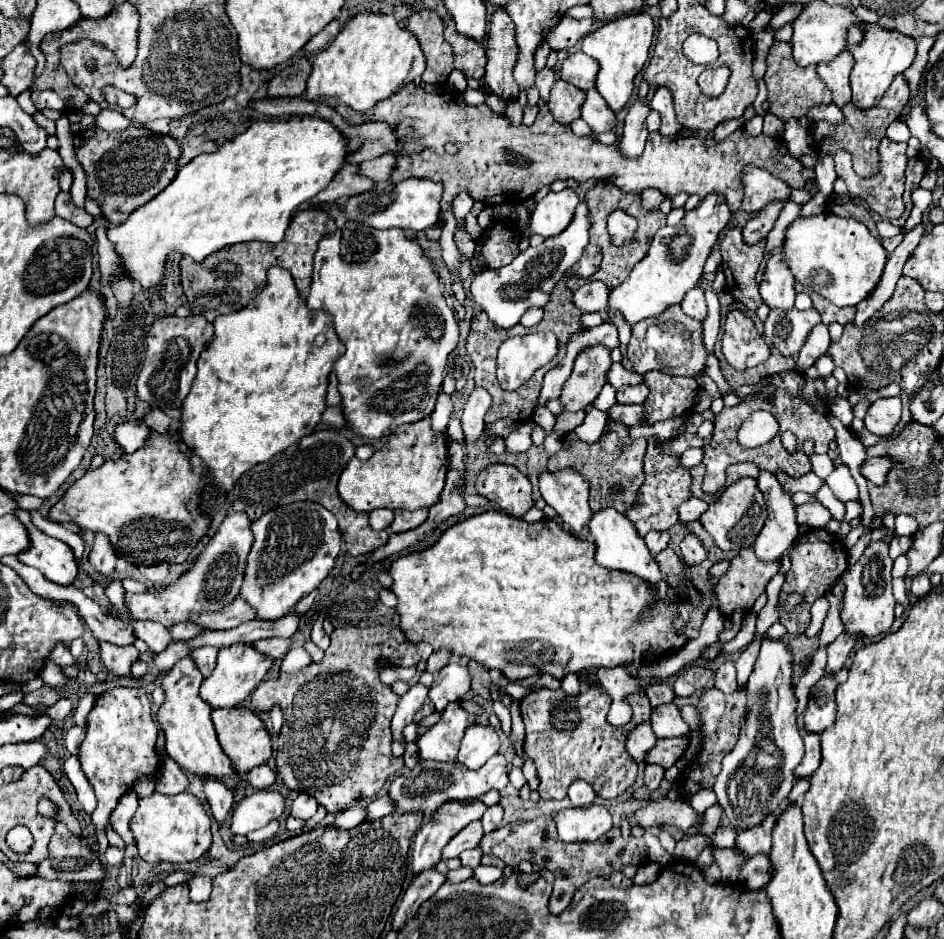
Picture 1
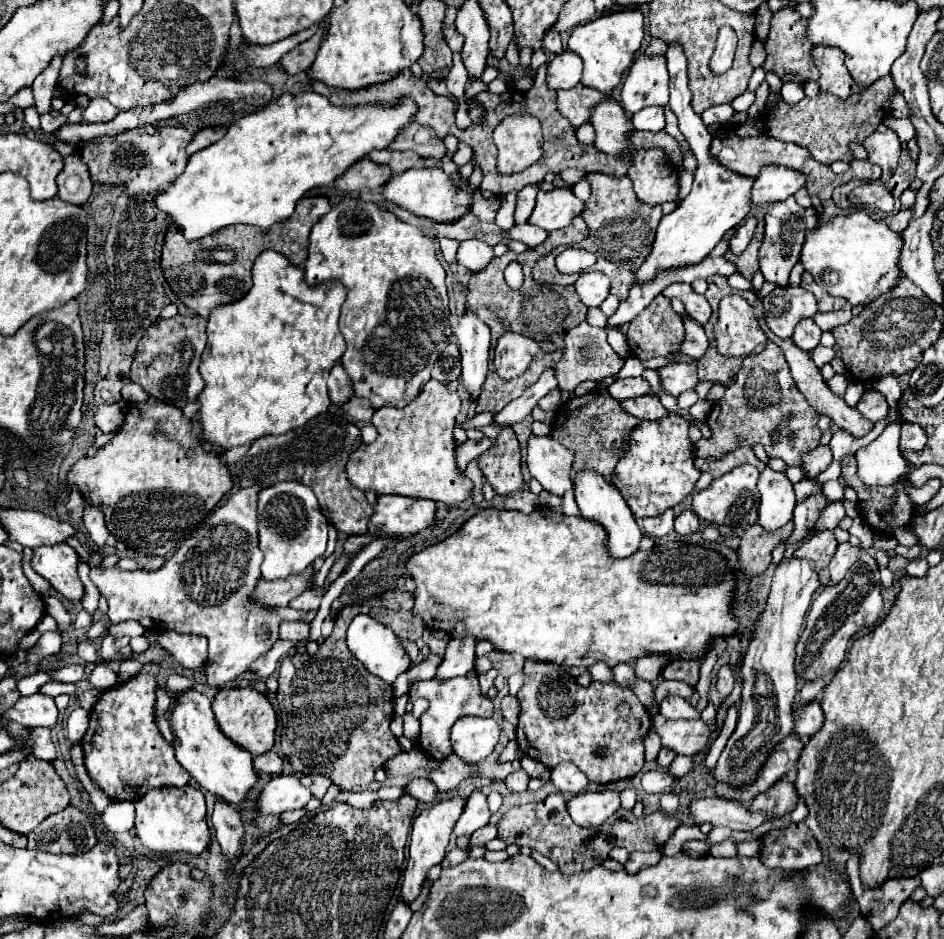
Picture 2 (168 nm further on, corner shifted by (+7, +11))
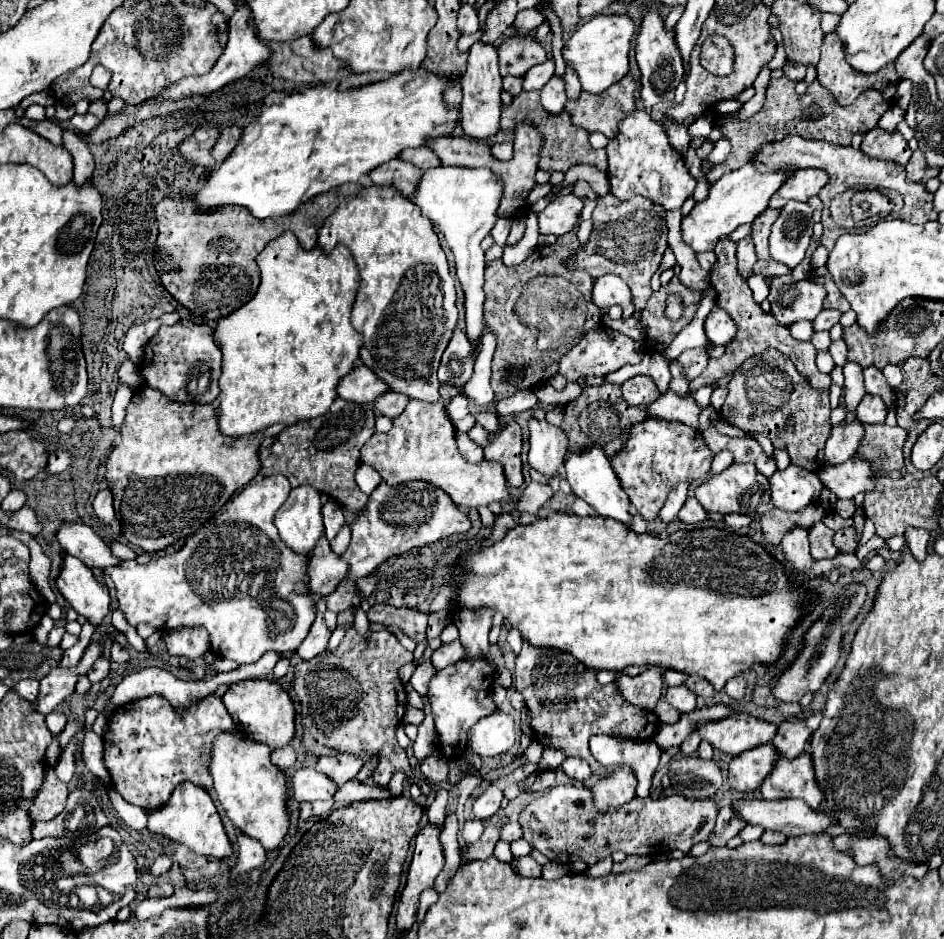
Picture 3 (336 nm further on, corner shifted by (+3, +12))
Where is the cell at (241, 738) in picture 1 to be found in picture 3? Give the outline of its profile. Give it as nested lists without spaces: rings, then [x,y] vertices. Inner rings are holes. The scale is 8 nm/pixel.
[[[244,680],[230,684],[222,696],[222,702],[234,722],[244,730],[254,742],[266,744],[270,748],[286,746],[294,736],[294,706],[290,696],[276,684],[268,680]]]

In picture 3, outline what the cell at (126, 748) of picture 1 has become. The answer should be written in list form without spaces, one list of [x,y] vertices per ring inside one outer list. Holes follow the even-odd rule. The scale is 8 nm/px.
[[[218,694],[194,704],[184,714],[176,714],[162,696],[148,696],[116,708],[104,734],[104,762],[114,788],[124,800],[144,810],[160,808],[170,792],[182,782],[194,782],[212,788],[206,772],[206,744],[218,732],[234,730],[234,720],[226,712]]]

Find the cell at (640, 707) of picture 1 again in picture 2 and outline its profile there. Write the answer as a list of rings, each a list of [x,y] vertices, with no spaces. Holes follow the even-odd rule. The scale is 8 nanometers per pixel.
[[[528,659],[524,663],[524,685],[518,691],[518,701],[522,711],[520,711],[520,723],[516,729],[516,741],[526,755],[544,763],[546,767],[554,767],[562,761],[572,761],[586,773],[588,781],[598,785],[610,785],[622,779],[630,779],[642,769],[644,765],[642,741],[646,733],[652,729],[652,717],[630,689],[614,685],[614,683],[600,683],[600,681],[592,681],[590,687],[582,687],[576,683],[576,677],[566,667]],[[620,703],[630,705],[630,713],[626,717],[618,715]],[[598,749],[606,749],[604,757],[596,755]]]

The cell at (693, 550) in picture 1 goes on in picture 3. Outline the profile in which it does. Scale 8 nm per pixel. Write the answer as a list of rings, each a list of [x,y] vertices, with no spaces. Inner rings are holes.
[[[688,498],[686,504],[682,506],[682,510],[678,512],[678,518],[684,522],[684,524],[698,524],[698,522],[704,522],[708,518],[706,510],[696,502],[696,498]]]

